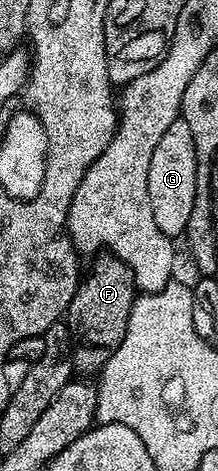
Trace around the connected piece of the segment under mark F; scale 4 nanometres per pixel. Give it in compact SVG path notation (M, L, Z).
M109 253L99 254L91 263L94 264L90 272L87 275L85 272L79 282L64 316L64 322L70 328L70 338L74 342L75 368L79 372L83 371L86 377L97 376L112 353L120 349L120 341L124 341L128 317L136 298L134 274L127 263Z

